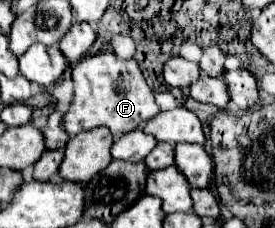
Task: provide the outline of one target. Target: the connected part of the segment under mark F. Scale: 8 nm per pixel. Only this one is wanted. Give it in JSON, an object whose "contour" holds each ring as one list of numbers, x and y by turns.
{"contour":[[110,51,90,55,74,67,72,79,74,101,70,111,64,115,64,129,70,133,70,137,100,125,106,125,112,133,128,133,142,127,142,123,160,113,160,107,154,101,154,93,134,59,124,61]]}

